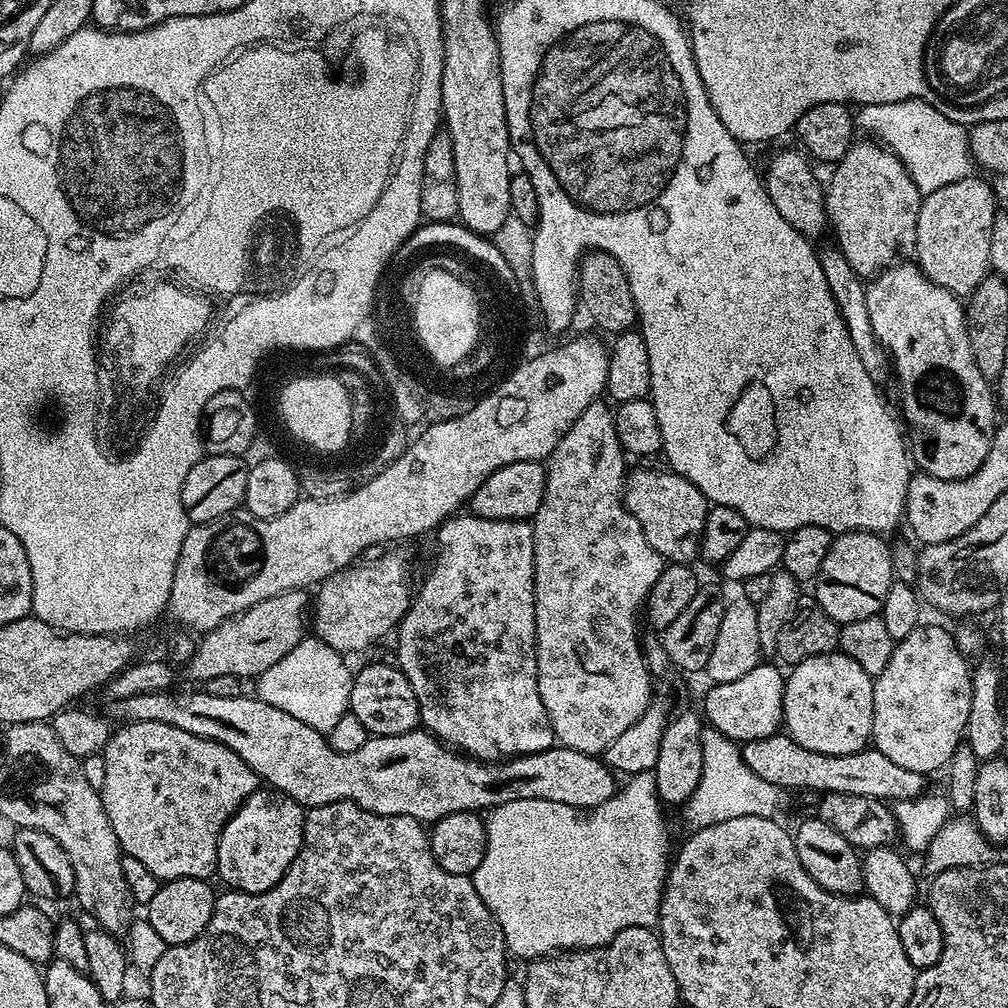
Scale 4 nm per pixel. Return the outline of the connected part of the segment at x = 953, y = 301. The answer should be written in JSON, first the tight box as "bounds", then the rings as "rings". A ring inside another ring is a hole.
{"bounds":[864,262,998,480],"rings":[[[893,262],[883,272],[877,272],[864,289],[866,310],[870,310],[870,326],[874,326],[876,343],[884,349],[891,371],[892,368],[896,371],[911,463],[928,476],[961,480],[980,469],[990,450],[992,434],[998,424],[998,404],[994,399],[994,388],[974,362],[966,330],[964,304],[953,292],[935,284],[919,264],[900,263]]]}

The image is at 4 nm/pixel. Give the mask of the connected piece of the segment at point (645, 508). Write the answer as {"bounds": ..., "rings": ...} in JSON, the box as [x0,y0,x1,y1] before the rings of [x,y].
{"bounds":[624,468,710,565],"rings":[[[636,468],[624,477],[624,504],[642,526],[646,542],[658,550],[665,562],[691,565],[700,550],[700,535],[706,526],[710,502],[686,478],[676,472],[660,468]]]}

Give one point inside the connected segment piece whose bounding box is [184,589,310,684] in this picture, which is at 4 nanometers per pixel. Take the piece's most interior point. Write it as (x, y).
(245, 645)

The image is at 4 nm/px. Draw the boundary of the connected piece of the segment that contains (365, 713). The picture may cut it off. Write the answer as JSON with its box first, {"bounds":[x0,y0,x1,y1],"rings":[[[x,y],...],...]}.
{"bounds":[348,662,420,737],"rings":[[[392,662],[368,664],[360,673],[357,671],[353,675],[348,710],[351,716],[358,718],[358,722],[362,722],[369,737],[397,736],[413,731],[420,724],[418,698],[414,698],[414,690],[406,674],[402,674]]]}

